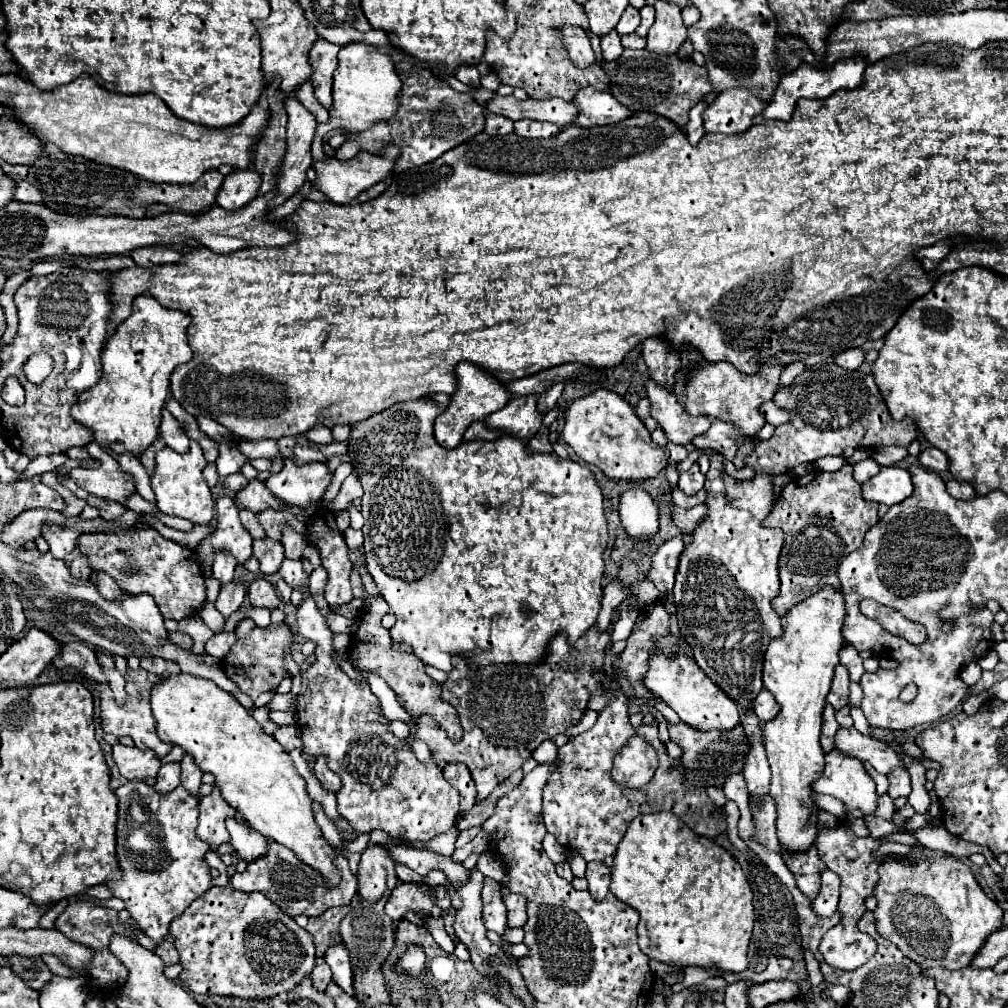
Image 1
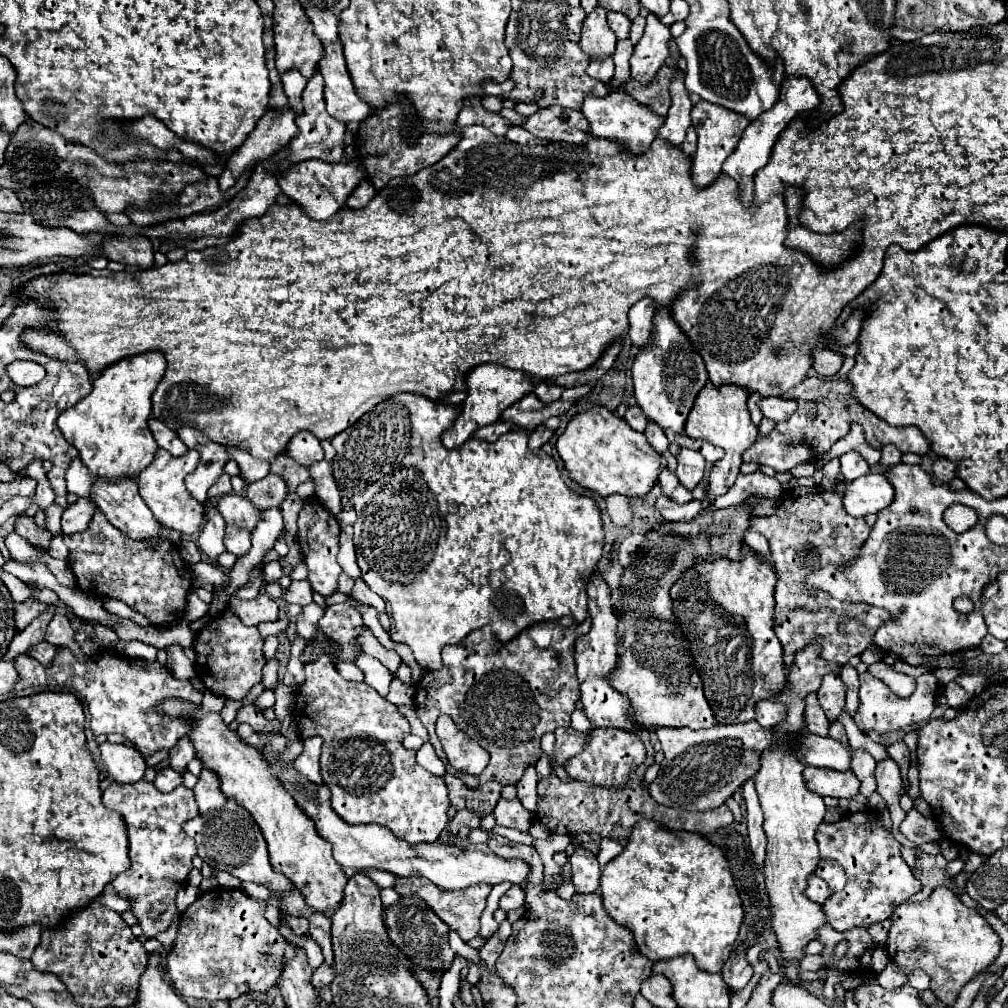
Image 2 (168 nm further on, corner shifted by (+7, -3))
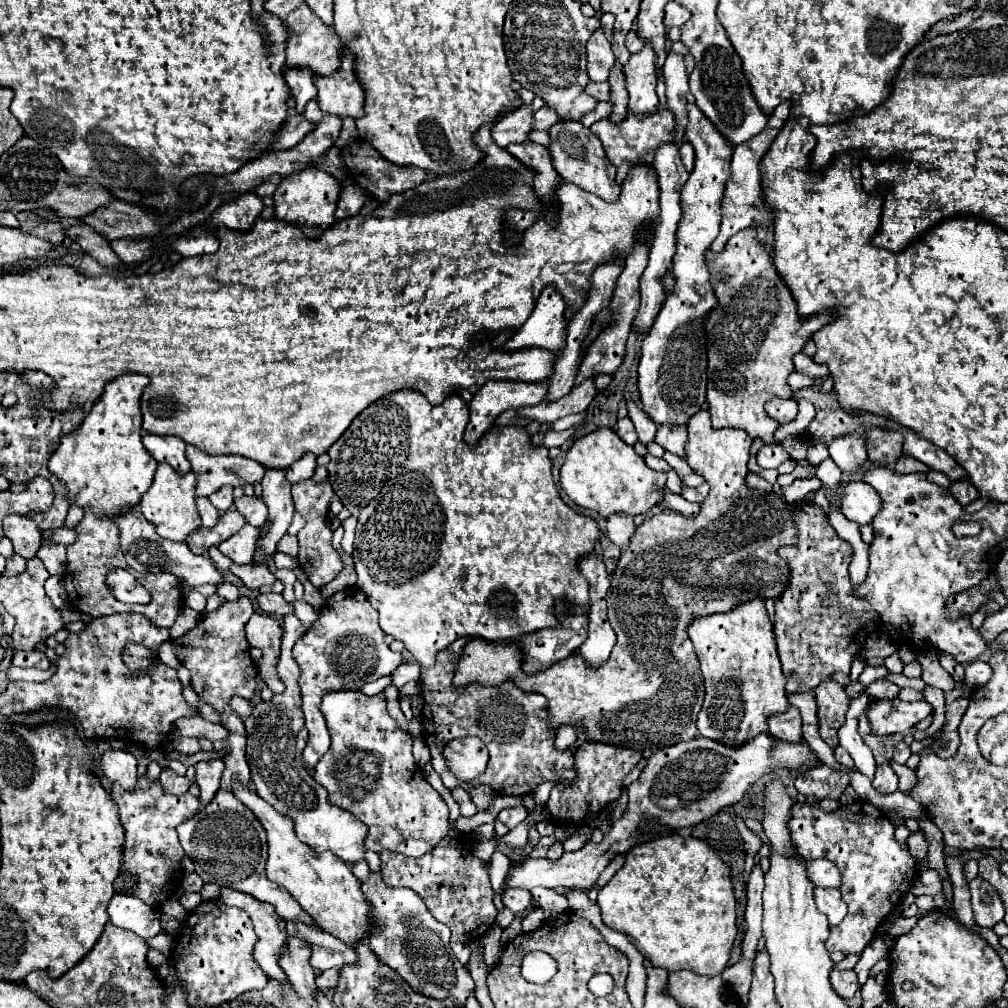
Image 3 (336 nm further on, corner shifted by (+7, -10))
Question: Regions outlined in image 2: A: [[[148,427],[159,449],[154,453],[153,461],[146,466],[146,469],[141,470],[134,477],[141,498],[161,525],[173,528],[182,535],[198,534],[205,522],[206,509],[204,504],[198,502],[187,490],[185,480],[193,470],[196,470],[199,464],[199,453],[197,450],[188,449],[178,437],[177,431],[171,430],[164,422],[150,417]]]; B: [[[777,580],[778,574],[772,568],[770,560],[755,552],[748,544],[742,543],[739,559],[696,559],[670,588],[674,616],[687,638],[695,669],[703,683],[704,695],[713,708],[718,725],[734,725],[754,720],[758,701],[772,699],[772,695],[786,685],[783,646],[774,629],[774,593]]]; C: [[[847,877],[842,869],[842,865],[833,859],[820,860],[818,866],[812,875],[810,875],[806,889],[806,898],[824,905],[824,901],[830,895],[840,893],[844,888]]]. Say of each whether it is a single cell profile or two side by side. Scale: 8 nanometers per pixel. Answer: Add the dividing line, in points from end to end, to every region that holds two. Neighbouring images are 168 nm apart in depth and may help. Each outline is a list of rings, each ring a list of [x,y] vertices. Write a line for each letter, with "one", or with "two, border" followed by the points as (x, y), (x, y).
A: two, border (159, 449), (166, 449), (175, 456), (181, 455), (189, 449)
B: one
C: two, border (812, 873), (817, 875), (828, 886), (832, 894)

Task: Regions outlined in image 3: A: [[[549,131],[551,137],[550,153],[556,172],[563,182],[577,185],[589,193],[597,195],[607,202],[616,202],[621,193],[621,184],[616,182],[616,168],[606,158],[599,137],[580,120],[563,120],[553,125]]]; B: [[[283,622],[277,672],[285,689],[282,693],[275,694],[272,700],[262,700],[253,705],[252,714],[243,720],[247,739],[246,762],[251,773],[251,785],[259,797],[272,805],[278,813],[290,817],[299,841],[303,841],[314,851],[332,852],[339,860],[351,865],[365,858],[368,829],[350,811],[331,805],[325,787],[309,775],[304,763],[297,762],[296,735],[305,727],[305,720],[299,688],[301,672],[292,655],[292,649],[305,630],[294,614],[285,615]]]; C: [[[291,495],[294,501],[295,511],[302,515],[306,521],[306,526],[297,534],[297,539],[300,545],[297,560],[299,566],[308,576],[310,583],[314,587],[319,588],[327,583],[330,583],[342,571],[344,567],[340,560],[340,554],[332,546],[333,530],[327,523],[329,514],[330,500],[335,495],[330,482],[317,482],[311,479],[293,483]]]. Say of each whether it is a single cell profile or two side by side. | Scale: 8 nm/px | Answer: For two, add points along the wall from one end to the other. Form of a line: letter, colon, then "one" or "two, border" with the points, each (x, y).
A: one
B: one
C: one

